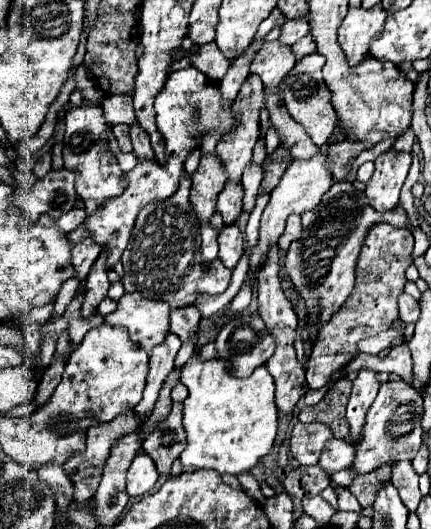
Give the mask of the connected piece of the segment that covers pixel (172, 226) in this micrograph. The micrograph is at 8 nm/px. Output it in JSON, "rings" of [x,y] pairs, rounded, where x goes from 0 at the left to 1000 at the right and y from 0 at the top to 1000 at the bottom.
{"rings":[[[422,329],[422,348],[394,378],[376,378],[376,386],[348,386],[329,393],[320,405],[320,423],[311,427],[311,446],[302,446],[302,461],[283,480],[288,526],[283,537],[292,552],[329,552],[348,567],[381,567],[394,582],[413,582],[422,575],[450,575],[455,560],[441,556],[510,556],[534,537],[534,510],[497,491],[483,510],[464,510],[459,484],[459,439],[464,420],[441,393],[436,363],[441,363],[441,333]]]}

